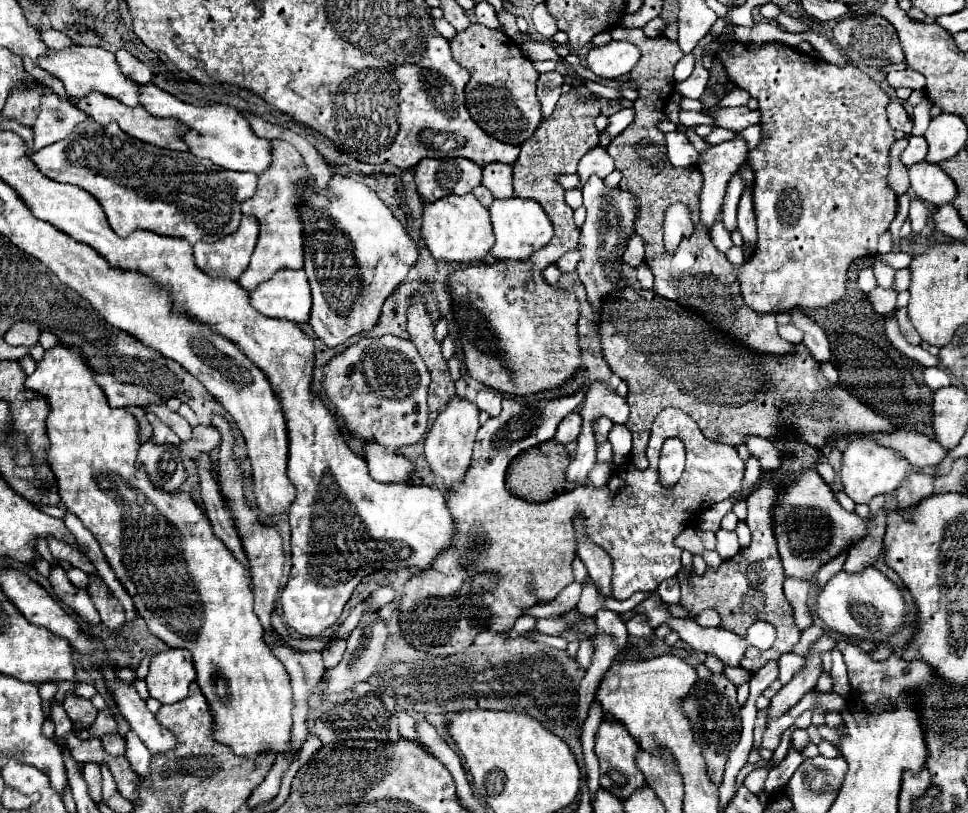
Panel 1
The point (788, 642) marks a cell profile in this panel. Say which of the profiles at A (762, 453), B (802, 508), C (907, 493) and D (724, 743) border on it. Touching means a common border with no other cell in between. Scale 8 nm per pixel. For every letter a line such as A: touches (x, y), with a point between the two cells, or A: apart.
A: touches (780, 456)
B: touches (773, 518)
C: apart
D: apart

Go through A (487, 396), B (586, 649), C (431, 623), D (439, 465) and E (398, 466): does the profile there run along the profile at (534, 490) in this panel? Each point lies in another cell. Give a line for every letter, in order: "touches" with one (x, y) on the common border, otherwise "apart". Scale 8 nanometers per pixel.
A: apart
B: apart
C: touches (521, 497)
D: apart
E: apart

